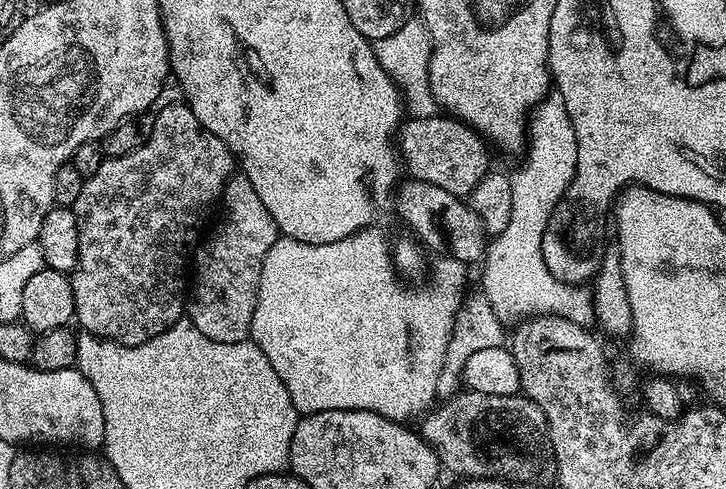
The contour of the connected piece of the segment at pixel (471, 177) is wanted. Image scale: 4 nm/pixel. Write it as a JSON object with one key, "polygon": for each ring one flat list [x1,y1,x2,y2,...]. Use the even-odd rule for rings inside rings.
{"polygon":[[413,115,412,120,405,119,398,128,398,156,403,167,404,164,408,167,407,175,411,179,425,180,442,190,450,190,450,194,464,198,472,192,473,186,480,179,488,175,488,152,484,149,485,141,463,120,443,115]]}

